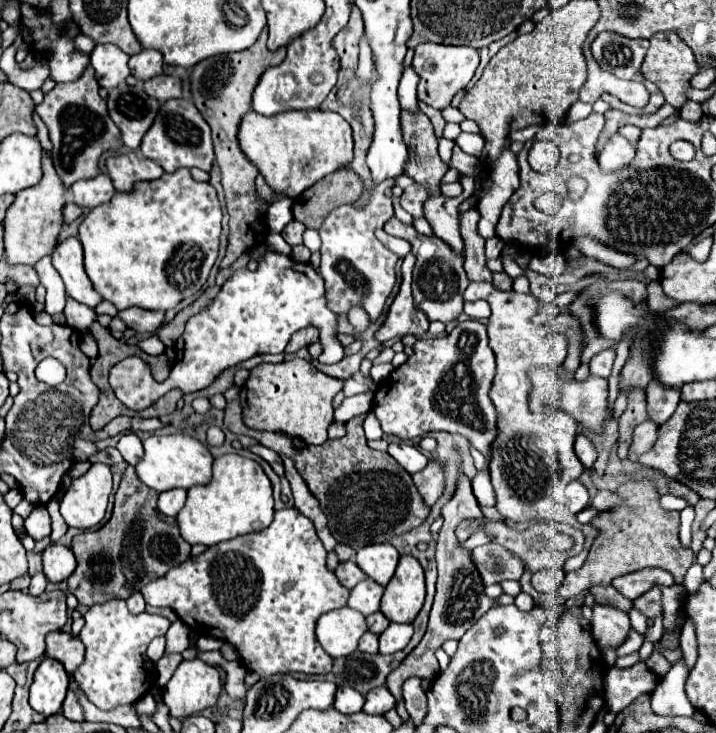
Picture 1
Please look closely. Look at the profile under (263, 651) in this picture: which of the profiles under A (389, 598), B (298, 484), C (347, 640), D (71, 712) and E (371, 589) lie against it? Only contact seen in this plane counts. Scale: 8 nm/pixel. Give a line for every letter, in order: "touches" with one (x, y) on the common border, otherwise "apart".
A: apart
B: touches (313, 525)
C: touches (315, 630)
D: apart
E: touches (348, 597)

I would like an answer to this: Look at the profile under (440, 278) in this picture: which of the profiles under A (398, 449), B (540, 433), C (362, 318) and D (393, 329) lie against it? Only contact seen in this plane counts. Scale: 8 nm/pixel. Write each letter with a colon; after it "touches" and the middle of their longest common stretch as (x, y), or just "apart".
A: apart
B: touches (465, 290)
C: apart
D: touches (412, 291)

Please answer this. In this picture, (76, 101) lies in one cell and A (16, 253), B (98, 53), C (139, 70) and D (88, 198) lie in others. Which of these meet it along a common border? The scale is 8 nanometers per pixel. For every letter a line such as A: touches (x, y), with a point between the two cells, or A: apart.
A: touches (57, 174)
B: touches (94, 74)
C: apart
D: touches (82, 179)

